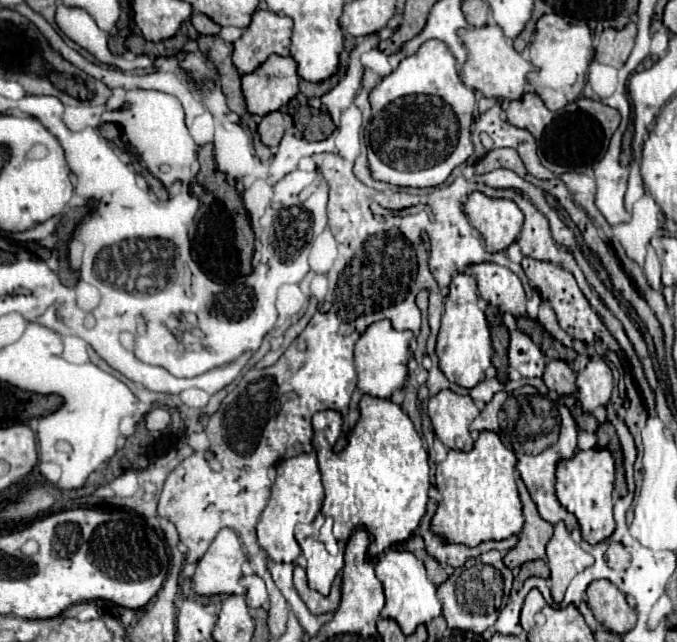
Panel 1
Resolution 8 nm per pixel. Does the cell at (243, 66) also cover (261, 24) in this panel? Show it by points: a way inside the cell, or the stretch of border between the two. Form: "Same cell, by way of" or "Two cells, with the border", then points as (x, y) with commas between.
Same cell, by way of (253, 46)

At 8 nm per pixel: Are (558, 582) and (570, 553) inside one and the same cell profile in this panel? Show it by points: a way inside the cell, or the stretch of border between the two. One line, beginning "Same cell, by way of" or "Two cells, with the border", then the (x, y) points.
Same cell, by way of (562, 567)

